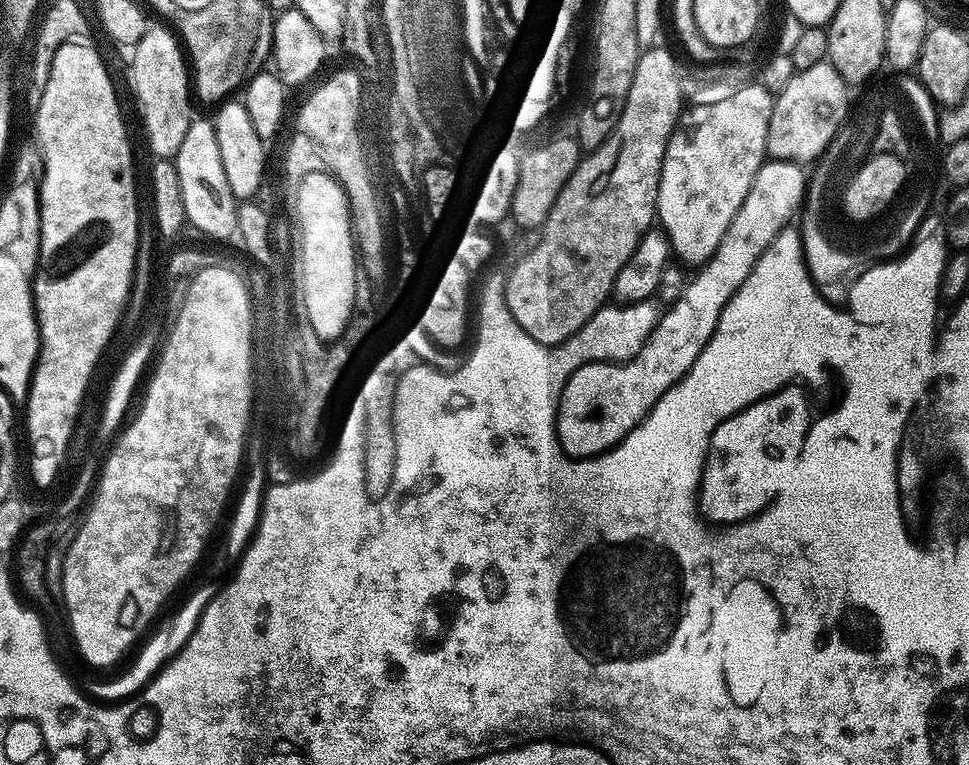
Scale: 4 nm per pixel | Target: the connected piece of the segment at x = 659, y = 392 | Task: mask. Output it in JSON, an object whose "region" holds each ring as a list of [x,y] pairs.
{"region":[[[769,159],[759,174],[746,202],[742,204],[738,214],[730,222],[728,233],[718,250],[699,269],[700,272],[684,288],[684,293],[672,304],[672,309],[665,316],[661,315],[656,327],[652,329],[648,341],[640,347],[638,355],[627,362],[593,362],[583,366],[568,380],[564,394],[560,400],[560,410],[556,419],[556,437],[560,439],[560,450],[574,460],[586,460],[608,452],[617,444],[621,444],[629,434],[639,426],[652,412],[652,408],[662,400],[668,391],[694,366],[694,362],[702,354],[702,350],[710,342],[716,332],[724,307],[732,301],[732,295],[746,282],[746,278],[754,270],[758,258],[778,238],[781,230],[793,223],[794,217],[801,211],[805,202],[809,177],[804,176],[805,169],[788,160]]]}

